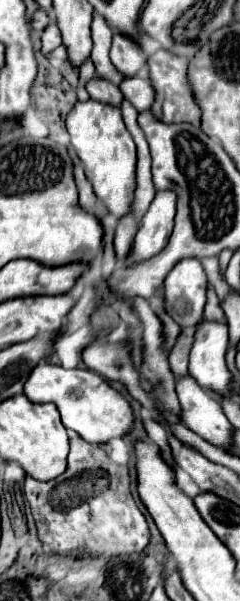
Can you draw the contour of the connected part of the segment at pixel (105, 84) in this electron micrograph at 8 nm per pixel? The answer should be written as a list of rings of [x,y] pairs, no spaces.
[[[93,76],[93,78],[85,84],[85,88],[87,88],[87,92],[89,92],[89,96],[91,96],[93,100],[99,100],[99,102],[105,102],[105,104],[119,106],[121,100],[123,100],[121,90],[119,90],[113,82],[109,82],[109,80],[101,78],[101,76]]]

